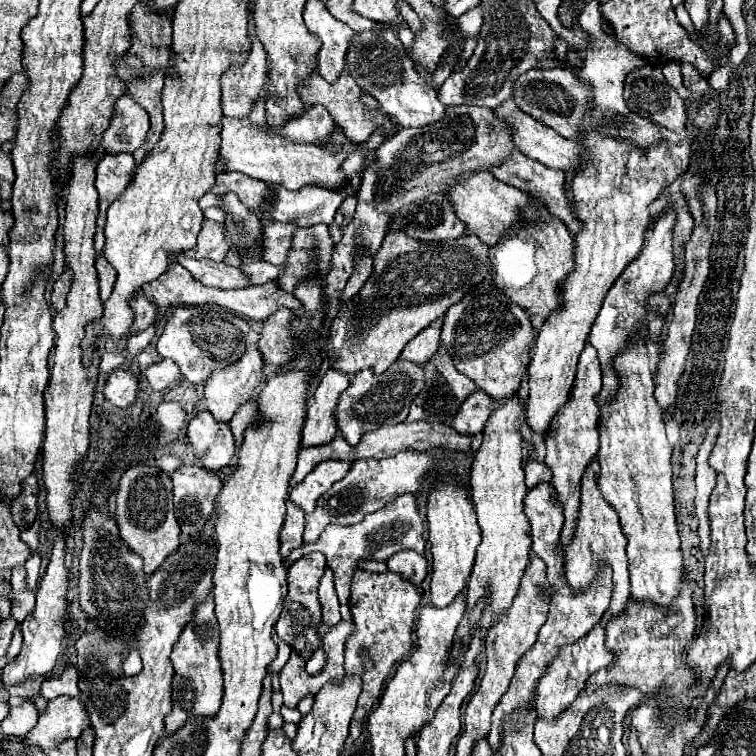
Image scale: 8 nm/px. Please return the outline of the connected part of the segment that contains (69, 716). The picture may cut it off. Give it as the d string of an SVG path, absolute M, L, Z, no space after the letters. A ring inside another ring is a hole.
M58 696L54 700L48 700L46 710L38 718L38 724L24 736L24 744L48 752L50 748L56 748L60 740L78 738L80 732L88 726L90 720L80 700Z

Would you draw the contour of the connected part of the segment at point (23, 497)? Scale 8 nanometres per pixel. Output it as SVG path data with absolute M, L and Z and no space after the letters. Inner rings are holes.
M32 474L22 482L22 494L10 502L10 512L20 530L26 530L38 516L38 478Z

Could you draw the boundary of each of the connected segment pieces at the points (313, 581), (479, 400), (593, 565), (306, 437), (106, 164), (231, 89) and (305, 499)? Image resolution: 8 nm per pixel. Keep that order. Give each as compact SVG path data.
M312 552L308 556L302 556L288 568L288 594L284 600L282 614L276 622L276 634L290 644L294 652L302 660L308 660L314 650L320 648L320 636L318 636L318 624L322 624L322 604L318 600L318 580L322 578L326 568L326 558L320 552Z
M476 390L468 396L468 400L460 406L460 412L452 420L452 426L466 436L472 436L472 442L478 438L482 442L484 424L490 418L490 414L500 408L504 400L492 400L492 396L486 396L486 392Z
M592 460L586 466L586 472L582 476L582 496L580 496L576 532L574 532L572 544L566 548L566 580L572 588L572 592L574 594L586 592L604 566L608 566L614 572L612 574L614 590L612 590L612 602L600 620L602 628L606 628L606 624L612 618L616 618L624 612L624 608L630 600L630 574L628 574L628 558L626 558L626 536L620 528L614 506L602 496L602 492L598 488L598 460Z
M334 368L326 370L308 402L308 414L302 428L302 446L320 446L336 436L338 426L334 420L334 408L338 406L338 396L348 388L348 384L348 374Z
M104 154L104 158L96 166L96 190L98 190L98 220L96 220L96 236L94 248L102 252L104 248L104 222L106 222L106 208L126 190L128 182L132 180L132 170L136 162L132 154Z
M250 16L250 52L248 52L246 64L230 64L230 72L226 72L226 76L222 76L222 110L224 110L224 116L244 118L250 112L254 100L264 92L264 84L266 84L266 50L256 36L254 18Z
M324 460L322 464L318 464L296 488L292 488L290 492L290 500L296 502L306 514L314 510L316 500L338 480L342 480L342 476L346 476L346 472L350 470L352 462L350 460Z

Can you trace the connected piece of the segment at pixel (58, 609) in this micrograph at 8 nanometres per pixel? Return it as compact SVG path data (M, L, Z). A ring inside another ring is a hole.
M58 536L54 542L54 548L52 548L52 556L50 556L46 574L42 576L42 580L38 584L36 606L20 624L22 634L24 634L22 650L10 664L6 664L2 668L4 684L22 684L30 676L48 674L62 654L62 638L66 634L64 622L66 622L66 612L68 612L66 610L66 594L68 594L68 580L70 580L70 570L64 566L64 556L66 556L66 542L62 536Z

